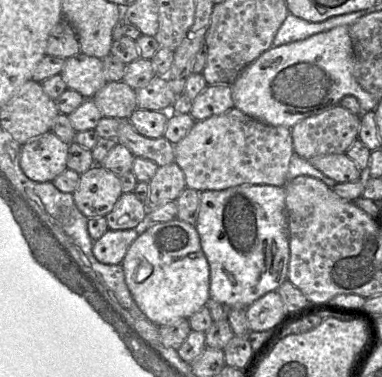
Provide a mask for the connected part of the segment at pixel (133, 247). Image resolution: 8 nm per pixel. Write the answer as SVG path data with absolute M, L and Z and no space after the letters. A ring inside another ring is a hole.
M173 219L148 227L130 245L122 267L134 301L159 327L188 319L210 299L210 267L195 225L185 221Z

